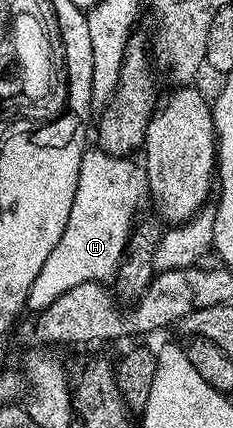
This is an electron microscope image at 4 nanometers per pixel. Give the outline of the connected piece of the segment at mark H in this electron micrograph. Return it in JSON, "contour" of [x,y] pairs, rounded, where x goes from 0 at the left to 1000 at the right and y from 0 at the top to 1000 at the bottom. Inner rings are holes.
{"contour":[[[373,346],[339,374],[339,421],[326,425],[322,467],[305,477],[305,505],[288,505],[288,533],[270,533],[270,551],[253,551],[253,570],[219,579],[219,598],[202,598],[185,626],[167,626],[167,645],[150,645],[150,664],[124,675],[120,722],[142,729],[197,724],[270,682],[322,673],[322,664],[378,659],[446,661],[481,652],[536,600],[536,575],[554,568],[554,540],[592,507],[588,488],[644,460],[639,414],[601,376],[567,379],[567,367],[476,364],[429,346]]]}

